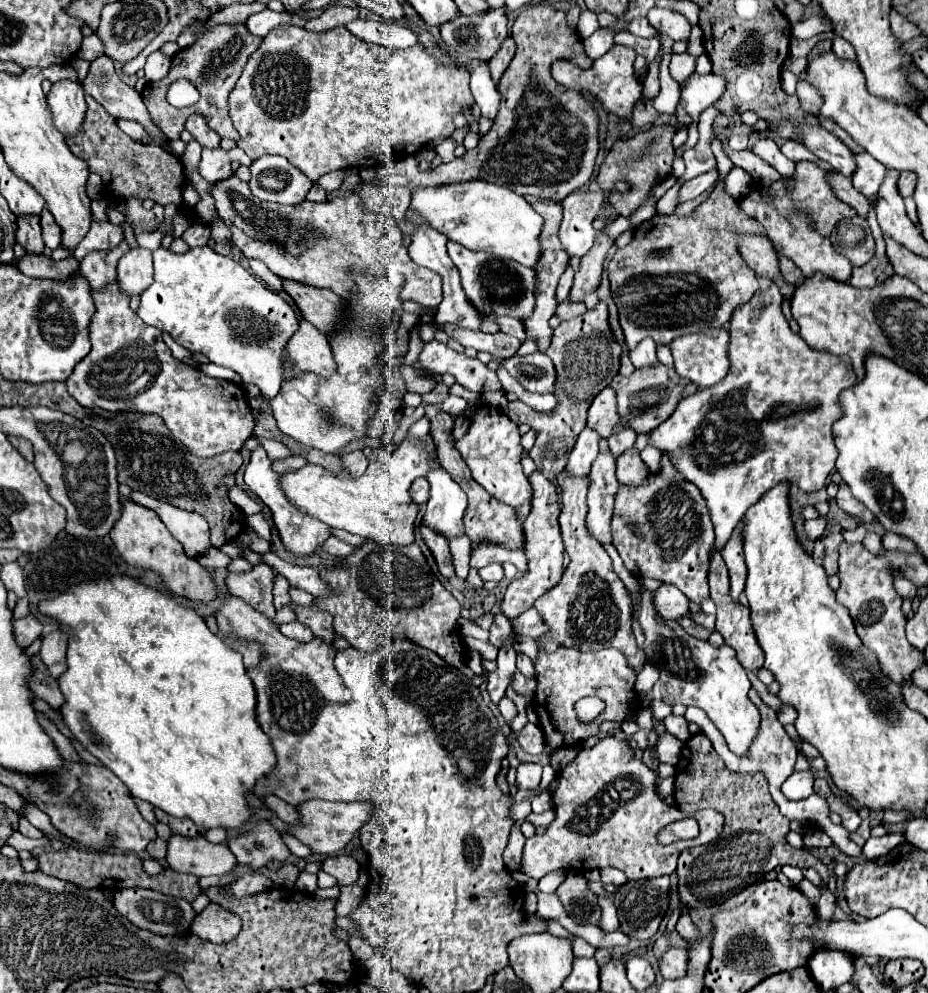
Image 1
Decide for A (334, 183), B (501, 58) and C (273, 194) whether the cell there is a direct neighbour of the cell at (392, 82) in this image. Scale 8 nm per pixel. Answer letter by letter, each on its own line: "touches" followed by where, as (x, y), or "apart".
A: touches (327, 173)
B: apart
C: touches (290, 163)

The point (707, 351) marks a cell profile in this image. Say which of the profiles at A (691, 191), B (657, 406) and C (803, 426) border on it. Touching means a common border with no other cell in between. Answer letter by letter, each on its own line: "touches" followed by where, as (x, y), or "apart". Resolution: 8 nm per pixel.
A: apart
B: touches (686, 378)
C: touches (728, 368)

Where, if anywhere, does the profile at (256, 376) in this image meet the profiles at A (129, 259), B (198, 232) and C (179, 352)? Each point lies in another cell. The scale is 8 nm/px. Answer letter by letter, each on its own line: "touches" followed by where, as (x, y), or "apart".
A: touches (153, 275)
B: touches (197, 246)
C: touches (176, 342)

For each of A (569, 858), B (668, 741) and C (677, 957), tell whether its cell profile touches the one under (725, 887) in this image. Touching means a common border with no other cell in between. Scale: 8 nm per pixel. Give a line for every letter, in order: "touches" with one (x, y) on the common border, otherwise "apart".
A: touches (722, 826)
B: touches (679, 754)
C: apart

